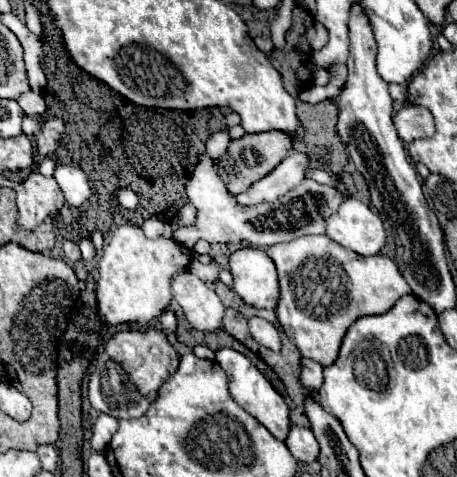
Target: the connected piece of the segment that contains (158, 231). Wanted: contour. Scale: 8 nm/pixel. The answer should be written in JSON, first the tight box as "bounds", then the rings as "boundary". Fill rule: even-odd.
{"bounds":[142,218,172,238],"boundary":[[[150,218],[150,220],[146,220],[144,224],[142,224],[142,230],[144,230],[144,234],[148,236],[148,238],[158,238],[158,236],[172,236],[172,228],[170,228],[170,224],[168,222],[162,222],[162,220],[158,220],[158,218]]]}

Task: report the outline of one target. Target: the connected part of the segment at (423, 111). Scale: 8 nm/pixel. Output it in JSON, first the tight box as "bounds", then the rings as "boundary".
{"bounds":[394,106,434,142],"boundary":[[[408,106],[394,114],[394,124],[398,128],[398,136],[404,142],[416,138],[430,138],[434,132],[434,118],[424,106]]]}

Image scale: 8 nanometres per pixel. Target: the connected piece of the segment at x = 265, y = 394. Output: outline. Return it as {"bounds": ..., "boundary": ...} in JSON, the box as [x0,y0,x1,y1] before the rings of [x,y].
{"bounds":[216,348,290,440],"boundary":[[[222,348],[216,352],[216,362],[224,368],[224,372],[230,378],[230,394],[232,398],[246,410],[250,412],[258,422],[262,422],[276,440],[286,440],[288,432],[290,432],[290,410],[286,400],[272,388],[272,384],[262,376],[262,372],[240,352],[230,350],[230,348]]]}

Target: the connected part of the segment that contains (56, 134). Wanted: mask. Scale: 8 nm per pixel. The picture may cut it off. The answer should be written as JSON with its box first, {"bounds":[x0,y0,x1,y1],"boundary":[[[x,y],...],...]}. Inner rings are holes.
{"bounds":[36,120,64,158],"boundary":[[[46,120],[38,134],[36,134],[36,150],[38,154],[44,158],[44,156],[50,156],[58,150],[58,142],[60,142],[60,136],[64,134],[64,124],[58,122],[58,120]]]}

